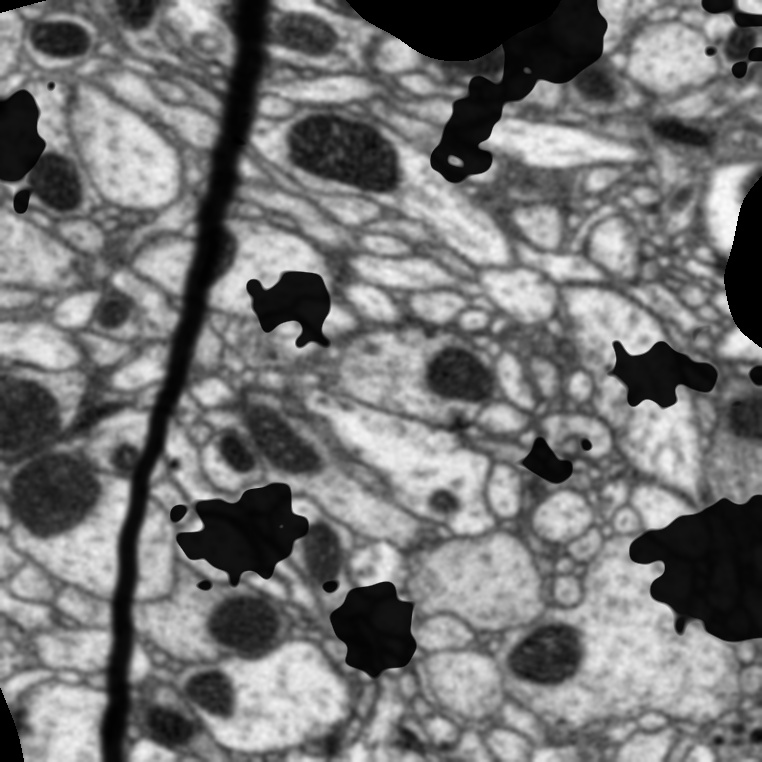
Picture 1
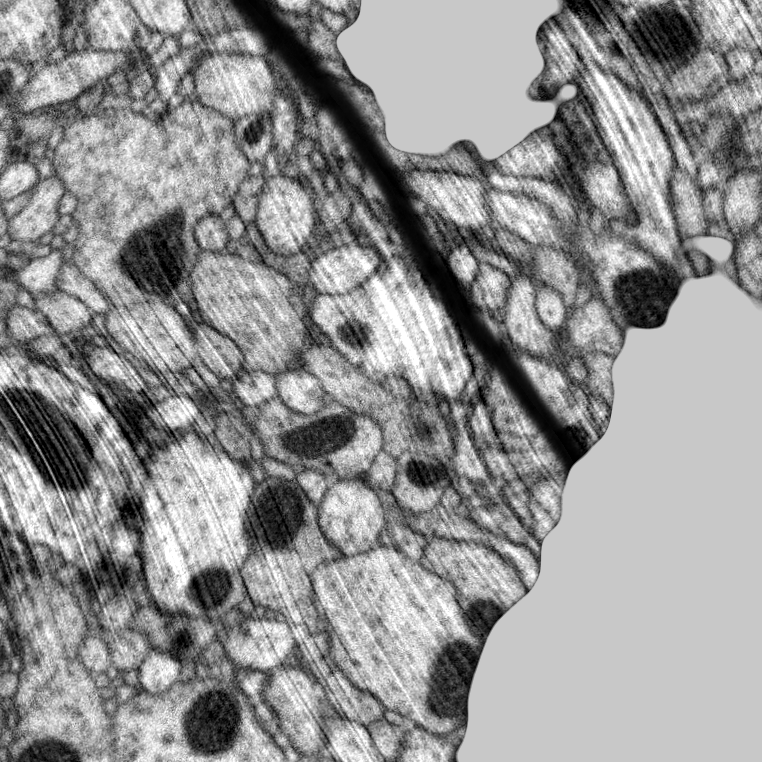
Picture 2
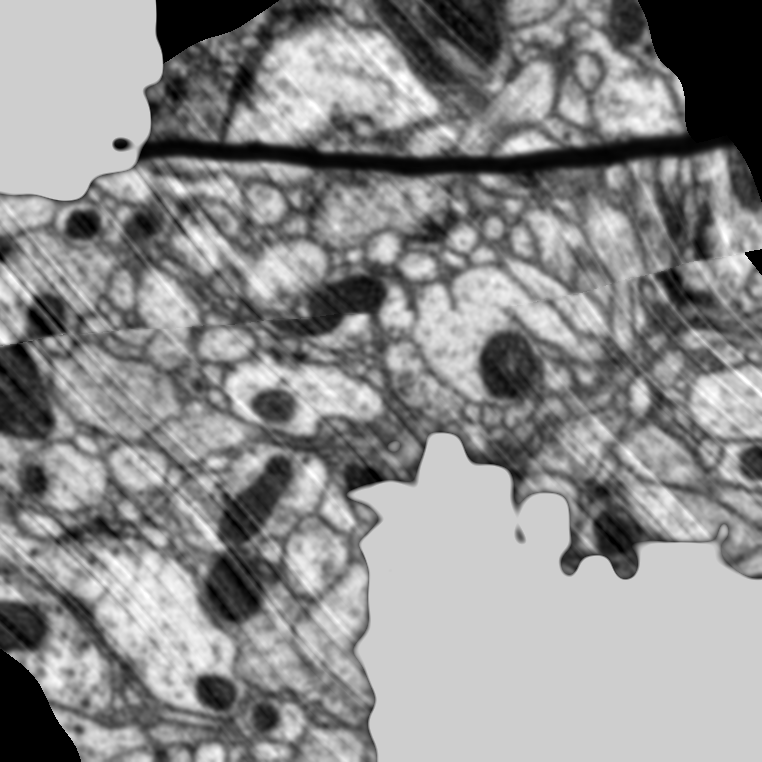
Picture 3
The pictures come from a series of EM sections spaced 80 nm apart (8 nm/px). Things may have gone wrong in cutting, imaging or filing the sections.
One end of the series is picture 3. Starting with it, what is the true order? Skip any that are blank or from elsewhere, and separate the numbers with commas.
3, 2, 1

